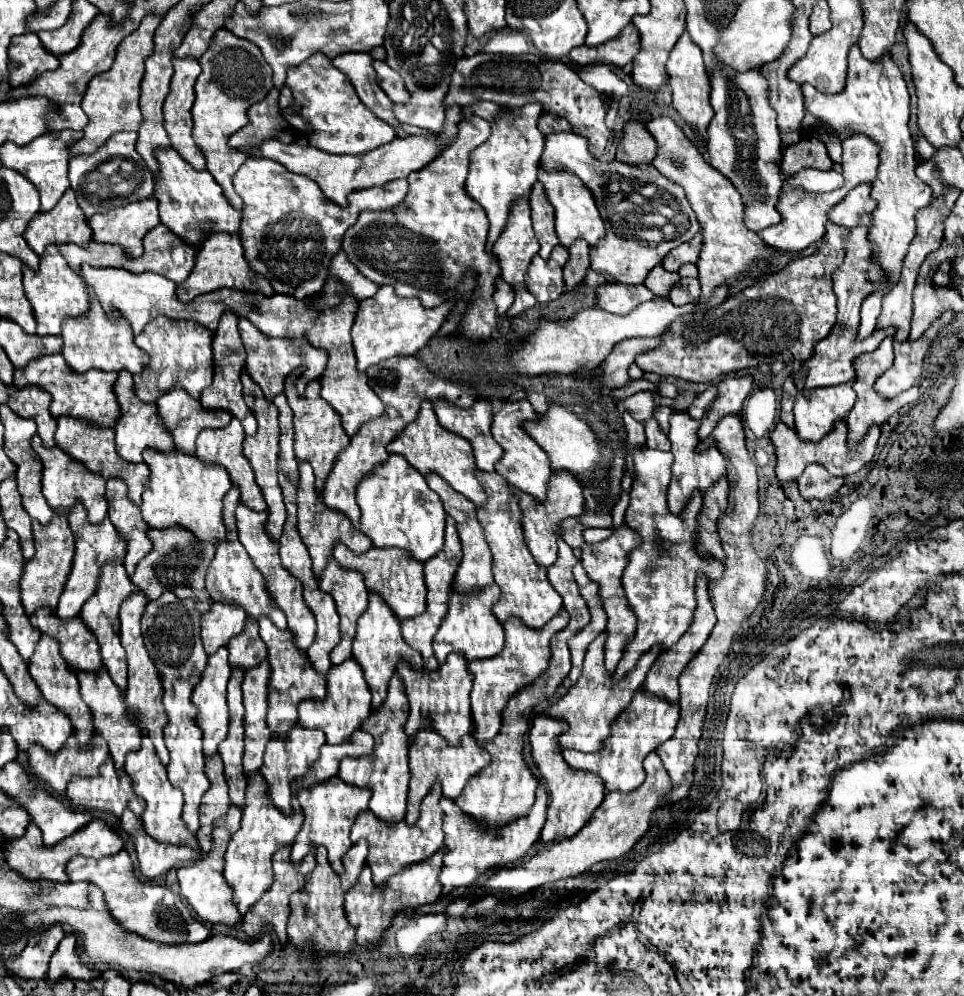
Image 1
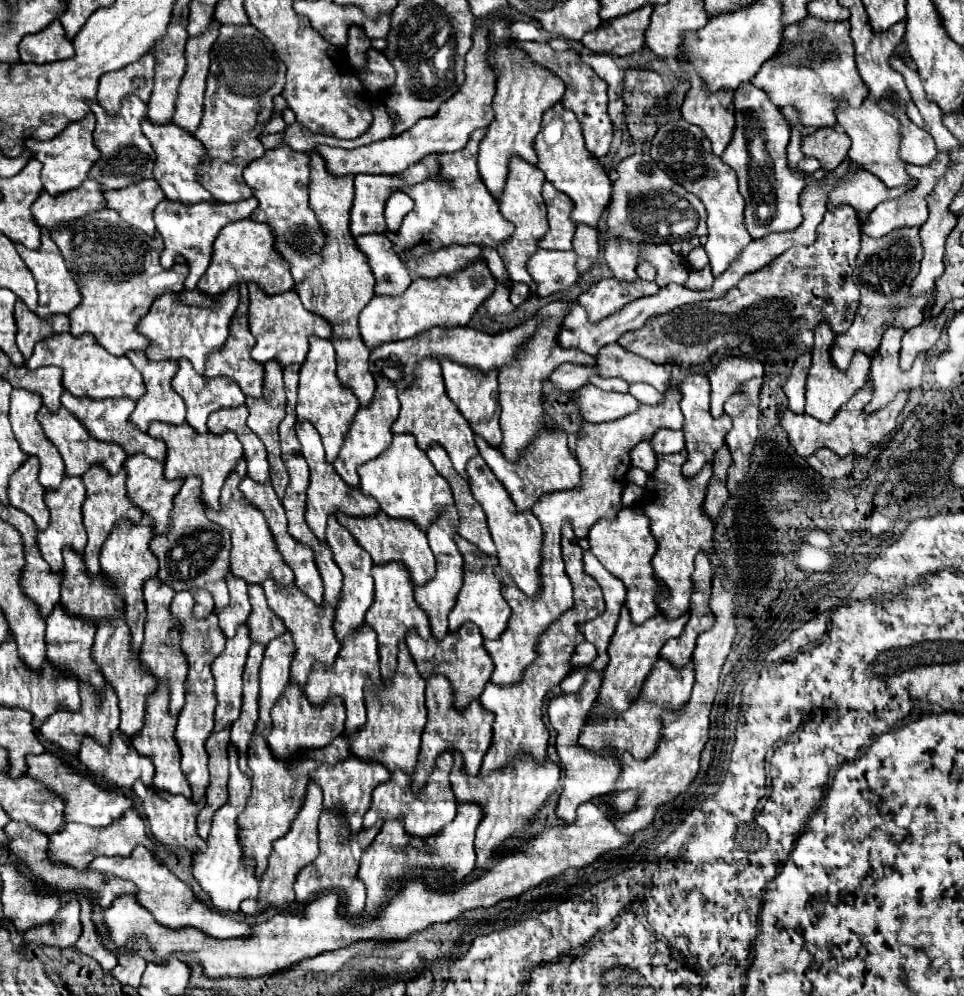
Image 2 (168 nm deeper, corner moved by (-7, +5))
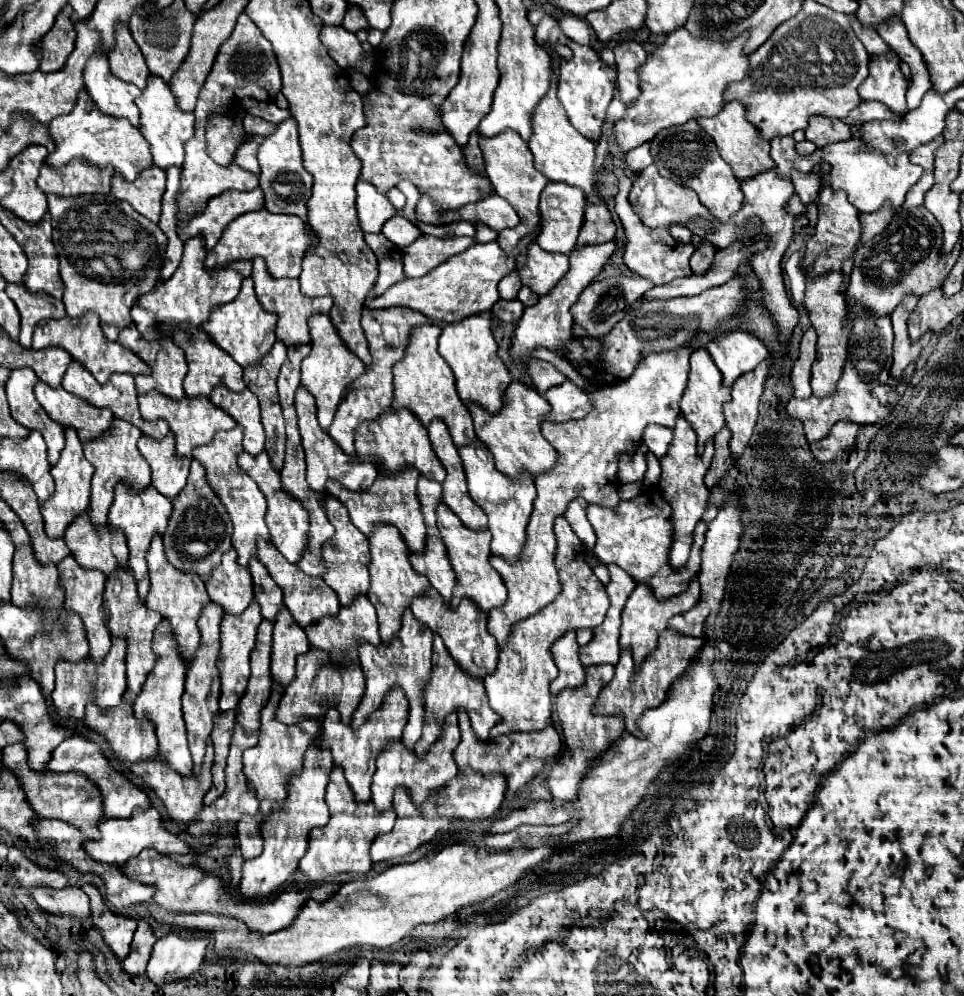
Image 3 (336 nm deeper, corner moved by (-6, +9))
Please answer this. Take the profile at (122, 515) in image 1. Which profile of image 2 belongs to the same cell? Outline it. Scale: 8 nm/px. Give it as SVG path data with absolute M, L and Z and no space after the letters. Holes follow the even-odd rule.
M137 454L137 456L129 456L123 464L123 468L127 470L127 496L129 500L143 512L149 516L151 520L151 528L153 528L153 536L161 536L169 530L171 524L171 510L173 510L173 496L179 492L181 488L181 480L165 480L163 476L163 462L151 460L145 454Z

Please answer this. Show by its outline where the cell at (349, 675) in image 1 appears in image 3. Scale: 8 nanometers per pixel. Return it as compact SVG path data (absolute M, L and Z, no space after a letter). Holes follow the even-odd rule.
M366 594L356 596L356 598L352 600L352 604L350 604L350 606L342 606L336 616L326 616L324 620L320 620L320 624L312 624L312 628L306 628L304 632L306 632L306 636L308 636L312 648L320 648L320 650L330 652L336 662L342 660L342 658L348 658L348 660L356 662L356 658L358 658L356 648L358 648L358 642L360 642L362 638L368 640L368 642L374 644L374 646L380 644L376 610L374 610L374 606L370 604L370 600L368 600Z

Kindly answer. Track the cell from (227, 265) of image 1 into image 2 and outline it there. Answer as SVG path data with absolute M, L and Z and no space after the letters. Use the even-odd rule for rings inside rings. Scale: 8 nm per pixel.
M239 220L221 228L215 244L213 244L213 260L207 272L201 276L197 290L203 294L223 294L231 286L255 282L267 294L281 294L285 290L293 290L295 282L289 272L289 264L273 250L273 234L267 224L257 224L253 220Z

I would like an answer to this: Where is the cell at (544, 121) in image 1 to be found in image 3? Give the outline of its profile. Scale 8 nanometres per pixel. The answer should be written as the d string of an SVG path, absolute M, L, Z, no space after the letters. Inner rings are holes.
M552 56L552 84L550 90L546 92L546 96L540 100L540 104L536 106L536 112L532 114L532 136L528 140L530 144L530 152L534 156L534 166L552 182L566 182L570 186L576 186L580 190L584 190L584 194L588 196L594 188L596 188L596 176L598 170L594 166L594 148L596 144L584 136L580 136L580 132L576 132L576 128L572 128L560 100L556 98L556 84L558 84L558 66L560 60L558 56Z

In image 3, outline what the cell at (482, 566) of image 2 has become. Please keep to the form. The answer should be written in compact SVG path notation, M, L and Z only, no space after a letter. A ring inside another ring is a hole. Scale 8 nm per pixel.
M440 502L436 508L438 516L438 530L442 536L442 542L446 544L446 552L450 558L450 564L456 572L456 586L450 604L456 606L464 596L472 598L484 612L490 612L496 606L502 606L508 592L504 588L504 582L500 580L500 574L492 568L488 562L490 558L490 532L488 530L470 530L462 524L462 520L444 504Z

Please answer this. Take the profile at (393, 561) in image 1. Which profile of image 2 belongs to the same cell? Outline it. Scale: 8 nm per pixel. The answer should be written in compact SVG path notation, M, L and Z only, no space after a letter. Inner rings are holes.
M379 512L379 516L373 518L351 518L345 514L335 514L337 522L349 530L349 534L357 540L357 544L367 550L373 558L373 564L389 564L389 562L401 562L405 566L405 570L411 576L413 586L423 586L429 580L433 580L435 576L435 558L433 552L429 548L427 536L425 532L417 530L417 526L411 524L411 520L393 520L389 516L385 516L383 512Z

